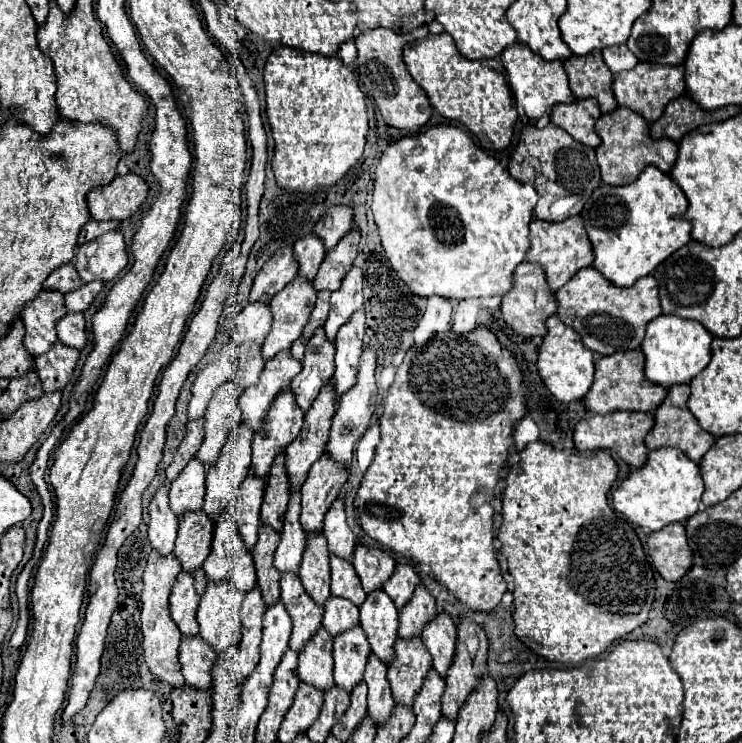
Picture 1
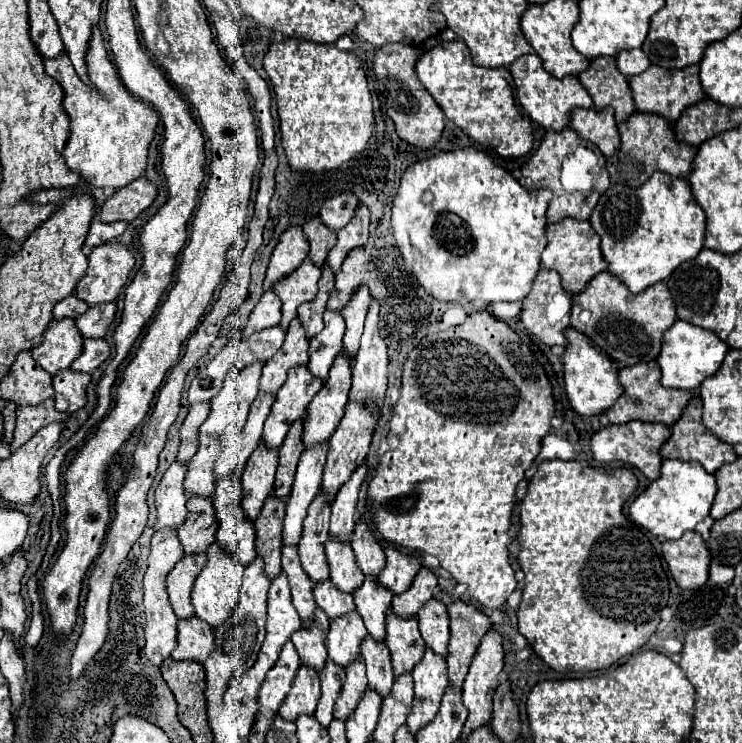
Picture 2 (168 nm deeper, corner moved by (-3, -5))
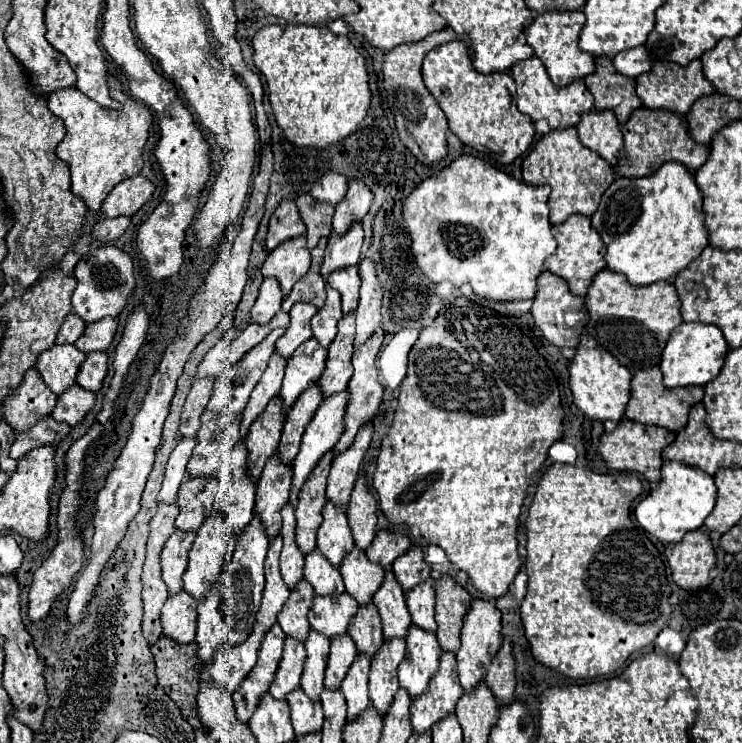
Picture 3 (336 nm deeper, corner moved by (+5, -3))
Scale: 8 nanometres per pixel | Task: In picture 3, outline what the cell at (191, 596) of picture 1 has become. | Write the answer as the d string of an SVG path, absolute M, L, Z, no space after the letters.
M175 530L163 546L161 552L161 568L163 568L163 582L169 588L169 594L177 594L183 588L183 572L187 568L189 560L189 550L195 540L195 532L183 532Z

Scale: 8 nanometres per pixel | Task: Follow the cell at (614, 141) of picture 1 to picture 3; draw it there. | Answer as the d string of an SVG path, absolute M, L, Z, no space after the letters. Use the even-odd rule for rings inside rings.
M639 108L631 114L629 122L621 126L623 138L625 138L625 148L623 156L615 168L617 176L625 178L639 178L639 176L649 176L657 168L661 168L665 162L683 162L691 172L695 172L699 166L703 166L709 158L709 146L701 146L689 138L689 128L685 126L683 116L667 112L667 110L649 110L649 108ZM637 124L645 124L647 132L639 134Z

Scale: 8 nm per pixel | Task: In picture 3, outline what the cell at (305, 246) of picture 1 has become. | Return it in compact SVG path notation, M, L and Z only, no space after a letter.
M301 194L301 198L297 198L297 208L307 226L307 248L313 250L321 236L331 234L331 220L335 208L329 206L327 202L313 200L311 194Z

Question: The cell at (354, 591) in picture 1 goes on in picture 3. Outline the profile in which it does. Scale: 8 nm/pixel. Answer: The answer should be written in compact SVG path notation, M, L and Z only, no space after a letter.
M327 500L323 508L323 524L317 530L317 550L329 562L333 562L333 566L339 566L353 546L355 542L347 524L345 510Z

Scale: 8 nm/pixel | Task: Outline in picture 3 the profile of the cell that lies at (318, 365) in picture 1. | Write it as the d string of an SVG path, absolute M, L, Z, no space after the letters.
M327 284L327 300L323 304L323 308L317 310L317 314L311 320L311 330L313 336L319 340L321 346L329 346L337 334L337 322L341 320L343 312L341 312L341 296L337 294L337 290L333 290Z

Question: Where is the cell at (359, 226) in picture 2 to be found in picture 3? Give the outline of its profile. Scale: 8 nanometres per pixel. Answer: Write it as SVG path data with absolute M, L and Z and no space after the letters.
M353 178L349 182L349 190L345 194L345 198L335 206L335 216L333 216L333 230L337 234L345 234L347 228L363 218L373 202L373 192L357 178Z

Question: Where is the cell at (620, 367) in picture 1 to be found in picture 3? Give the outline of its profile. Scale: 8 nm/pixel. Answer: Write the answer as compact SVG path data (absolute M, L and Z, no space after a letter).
M657 366L643 368L643 370L637 370L633 374L633 380L631 380L631 400L627 404L625 418L633 420L633 422L641 422L641 424L661 426L661 428L667 428L671 432L679 432L679 430L683 430L683 426L689 420L691 406L699 404L703 400L703 396L705 396L705 388L703 386L687 386L687 388L669 390L663 384L663 374L661 374L661 370Z

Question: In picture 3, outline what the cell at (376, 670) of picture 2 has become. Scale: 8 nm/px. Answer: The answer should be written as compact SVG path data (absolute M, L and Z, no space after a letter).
M373 602L369 606L365 606L365 610L361 610L361 606L359 606L357 614L353 616L353 622L349 622L347 634L355 640L357 650L367 656L373 656L381 648L381 644L383 644L381 618L379 618Z

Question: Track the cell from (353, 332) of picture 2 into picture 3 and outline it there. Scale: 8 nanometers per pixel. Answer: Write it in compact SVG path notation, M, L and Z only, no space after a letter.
M349 266L345 270L337 270L329 274L327 282L341 294L343 300L343 312L353 312L359 302L359 274L357 266Z

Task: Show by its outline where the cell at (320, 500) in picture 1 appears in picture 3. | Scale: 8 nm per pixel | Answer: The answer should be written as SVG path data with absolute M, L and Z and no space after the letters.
M379 326L373 334L373 338L369 338L369 342L363 342L361 346L355 346L355 354L353 354L353 366L355 366L355 374L349 382L349 392L351 392L351 398L349 398L349 404L347 404L347 412L345 412L345 432L341 436L341 440L335 444L333 452L335 456L341 454L345 448L351 446L357 430L361 424L365 424L367 420L371 420L381 404L381 396L383 396L383 384L379 382L379 376L377 376L377 368L375 368L375 358L377 358L377 352L383 344L383 328Z

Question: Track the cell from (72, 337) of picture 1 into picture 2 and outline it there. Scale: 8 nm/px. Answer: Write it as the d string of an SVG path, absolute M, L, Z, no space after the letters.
M83 338L85 340L85 348L81 352L81 356L77 360L73 360L71 368L73 370L79 370L79 372L91 372L95 370L101 362L107 360L109 356L109 346L105 340L89 340L89 338Z

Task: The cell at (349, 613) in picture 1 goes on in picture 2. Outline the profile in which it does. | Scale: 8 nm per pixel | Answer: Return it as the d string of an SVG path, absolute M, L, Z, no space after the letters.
M329 580L325 584L317 584L313 588L313 596L315 596L317 606L329 616L329 620L333 620L337 616L345 616L355 610L353 596L339 592Z

